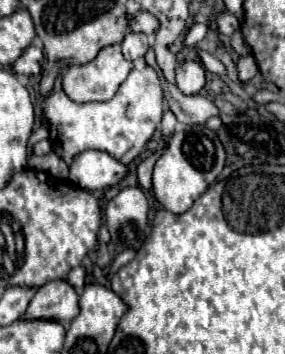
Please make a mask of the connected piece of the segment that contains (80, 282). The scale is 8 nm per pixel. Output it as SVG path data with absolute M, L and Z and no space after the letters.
M76 267L70 271L70 275L66 277L66 281L76 289L76 291L82 291L84 287L84 277L86 277L86 271L82 267Z

